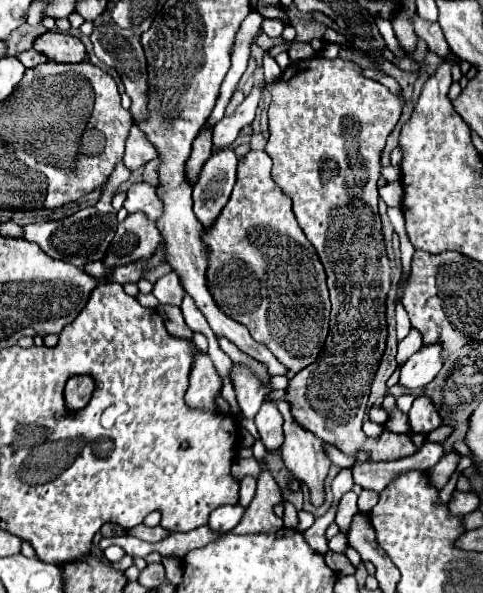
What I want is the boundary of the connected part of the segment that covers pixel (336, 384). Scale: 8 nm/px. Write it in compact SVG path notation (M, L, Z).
M311 57L307 61L293 61L283 71L279 81L267 87L267 91L271 93L273 101L269 107L271 135L265 151L273 159L273 181L283 189L285 195L293 199L293 213L325 265L327 285L331 293L331 331L325 347L315 363L289 379L285 401L291 405L293 419L303 429L311 431L323 443L337 445L337 449L345 455L365 451L371 461L397 461L415 455L419 447L415 447L409 435L383 431L379 437L367 437L361 429L363 411L353 415L353 399L369 399L369 389L381 363L387 339L385 297L391 287L391 269L377 211L377 179L381 175L379 159L385 147L385 139L395 129L405 99L393 95L379 81L363 77L361 69L355 63L343 61L339 57Z

